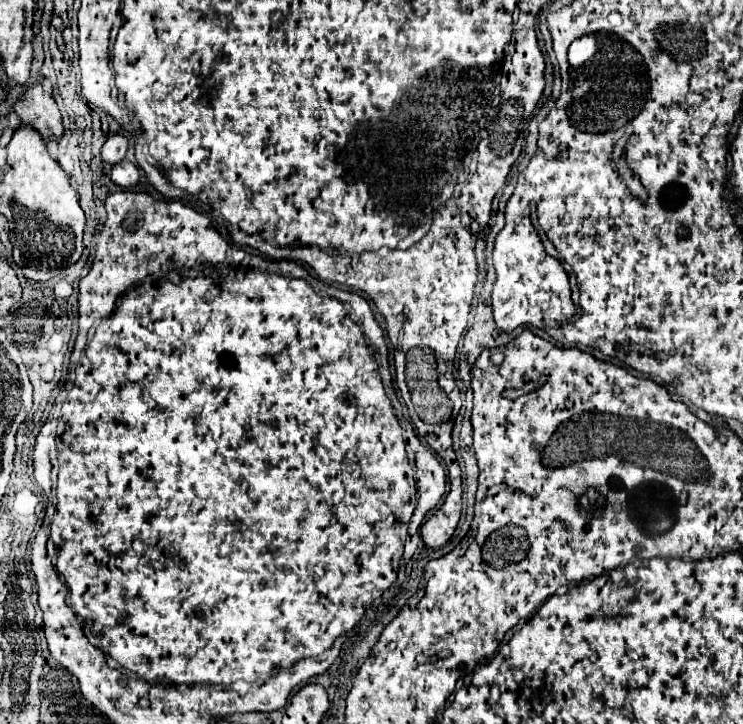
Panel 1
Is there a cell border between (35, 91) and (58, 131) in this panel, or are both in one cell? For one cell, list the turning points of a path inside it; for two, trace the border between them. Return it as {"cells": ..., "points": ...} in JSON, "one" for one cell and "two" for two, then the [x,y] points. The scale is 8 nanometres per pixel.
{"cells":"one","points":[[42,111]]}

